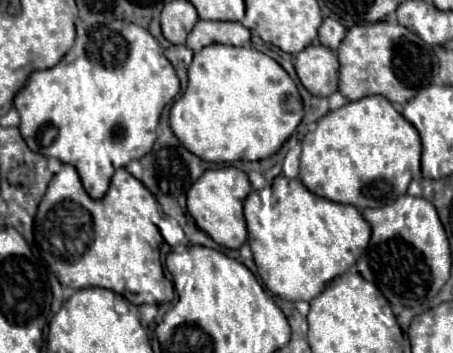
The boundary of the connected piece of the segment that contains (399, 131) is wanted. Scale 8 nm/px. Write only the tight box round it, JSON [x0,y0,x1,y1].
[300,95,421,209]

